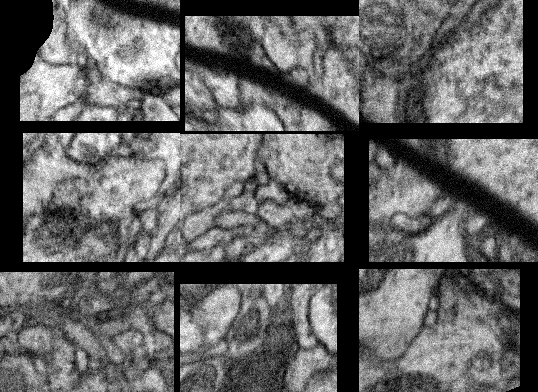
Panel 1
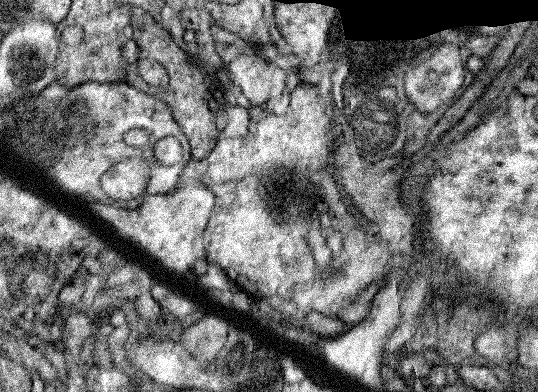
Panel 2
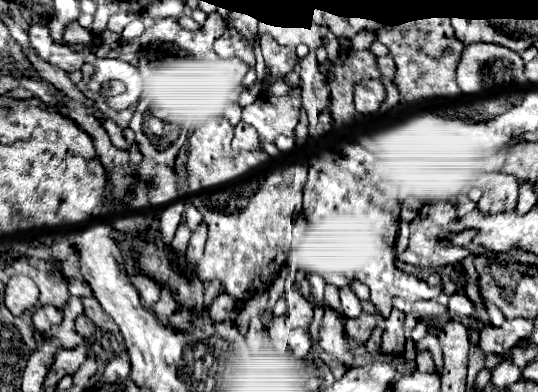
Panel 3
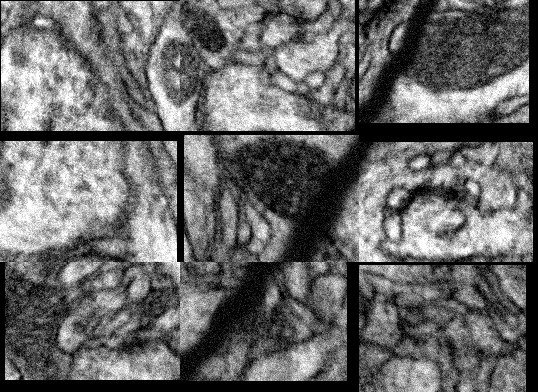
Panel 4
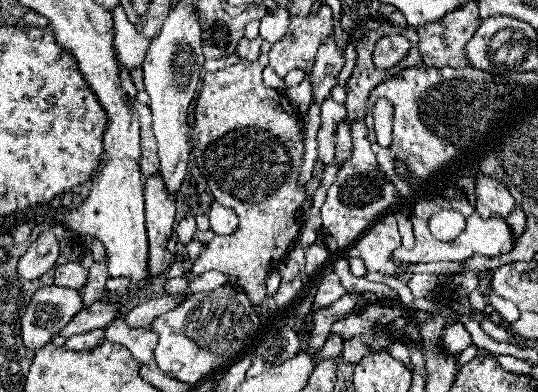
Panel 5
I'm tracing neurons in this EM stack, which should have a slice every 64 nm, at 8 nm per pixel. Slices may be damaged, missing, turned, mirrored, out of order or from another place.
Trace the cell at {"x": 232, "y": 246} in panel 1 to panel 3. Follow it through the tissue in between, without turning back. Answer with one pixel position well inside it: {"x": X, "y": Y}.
{"x": 318, "y": 285}

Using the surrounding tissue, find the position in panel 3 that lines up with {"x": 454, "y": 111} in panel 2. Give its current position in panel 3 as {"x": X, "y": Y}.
{"x": 93, "y": 108}

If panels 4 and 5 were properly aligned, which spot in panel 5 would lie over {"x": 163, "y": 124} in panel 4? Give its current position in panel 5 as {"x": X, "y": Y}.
{"x": 153, "y": 115}

